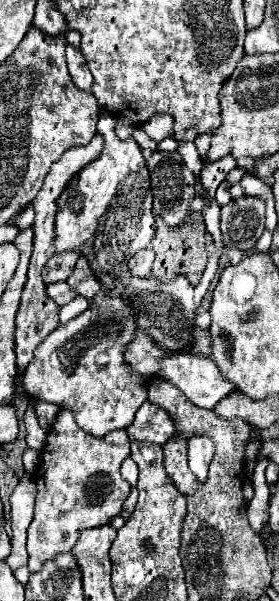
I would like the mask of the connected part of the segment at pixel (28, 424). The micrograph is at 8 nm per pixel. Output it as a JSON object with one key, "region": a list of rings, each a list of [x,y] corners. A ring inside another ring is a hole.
{"region":[[[25,415],[26,442],[29,448],[42,450],[46,444],[46,432],[40,427],[36,415]]]}

